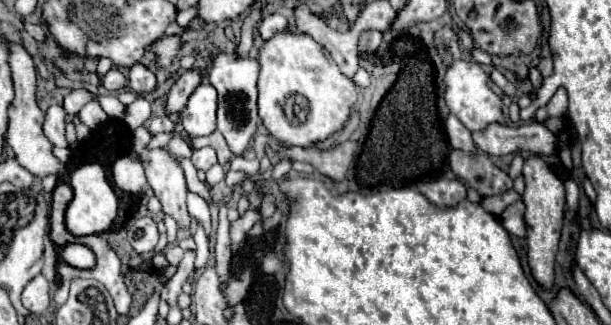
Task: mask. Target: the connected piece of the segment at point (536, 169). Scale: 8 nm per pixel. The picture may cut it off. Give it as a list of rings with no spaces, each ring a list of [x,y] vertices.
[[[532,155],[524,163],[524,181],[526,181],[526,191],[524,191],[524,203],[526,203],[526,243],[528,243],[528,265],[532,269],[532,275],[538,283],[552,287],[554,281],[554,257],[558,251],[560,243],[560,233],[564,225],[564,185],[562,181],[554,175],[554,171],[546,165],[544,159]]]

